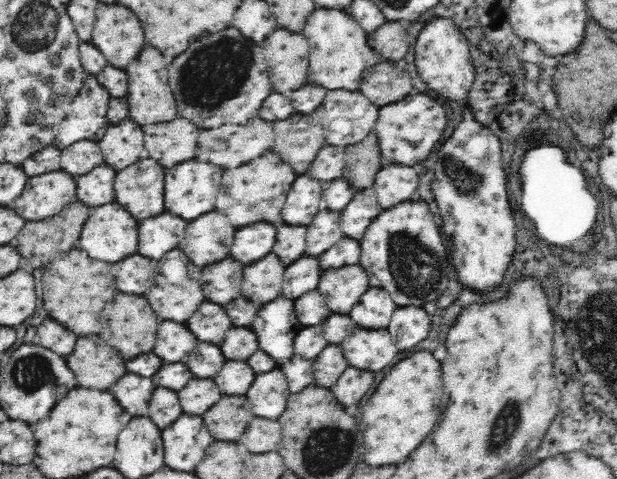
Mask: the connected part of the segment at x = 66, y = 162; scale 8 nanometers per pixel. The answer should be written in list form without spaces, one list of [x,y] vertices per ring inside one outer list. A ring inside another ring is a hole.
[[[82,140],[61,149],[61,169],[72,175],[84,175],[98,165],[104,165],[103,153],[97,141]]]

